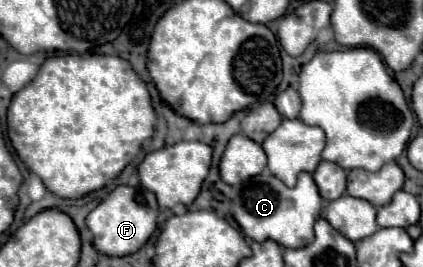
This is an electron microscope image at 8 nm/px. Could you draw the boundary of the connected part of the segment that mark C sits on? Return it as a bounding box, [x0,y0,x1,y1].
[232,171,322,249]

